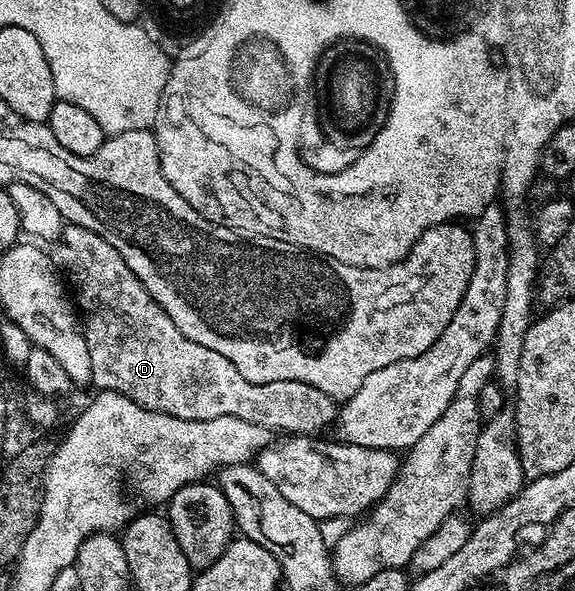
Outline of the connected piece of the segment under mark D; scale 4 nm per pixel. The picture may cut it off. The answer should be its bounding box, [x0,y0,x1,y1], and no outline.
[58,225,338,436]

